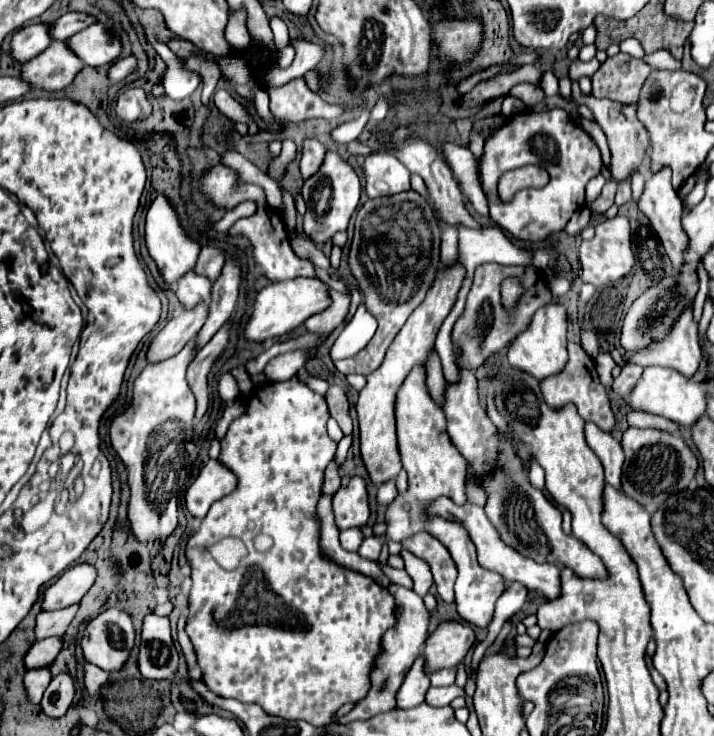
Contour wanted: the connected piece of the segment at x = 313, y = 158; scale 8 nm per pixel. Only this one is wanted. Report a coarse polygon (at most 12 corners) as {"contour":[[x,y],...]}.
{"contour":[[304,139],[300,173],[314,175],[324,161],[326,147],[318,139]]}

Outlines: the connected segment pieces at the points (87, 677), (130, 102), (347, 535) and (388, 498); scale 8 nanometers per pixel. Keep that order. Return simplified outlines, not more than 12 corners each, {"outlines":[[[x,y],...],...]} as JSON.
{"outlines":[[[92,663],[84,667],[84,683],[90,695],[110,683],[110,673]],[[144,91],[118,97],[116,113],[138,121],[152,113],[152,99]],[[362,529],[340,533],[346,551],[358,551],[364,541]],[[394,480],[380,485],[378,505],[389,505],[398,495]]]}

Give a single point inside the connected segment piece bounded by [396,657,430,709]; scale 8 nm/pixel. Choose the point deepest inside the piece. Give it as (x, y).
(412, 692)

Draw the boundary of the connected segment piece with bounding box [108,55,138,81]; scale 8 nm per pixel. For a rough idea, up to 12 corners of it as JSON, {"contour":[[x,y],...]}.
{"contour":[[134,55],[118,59],[108,75],[110,79],[124,79],[136,69]]}

